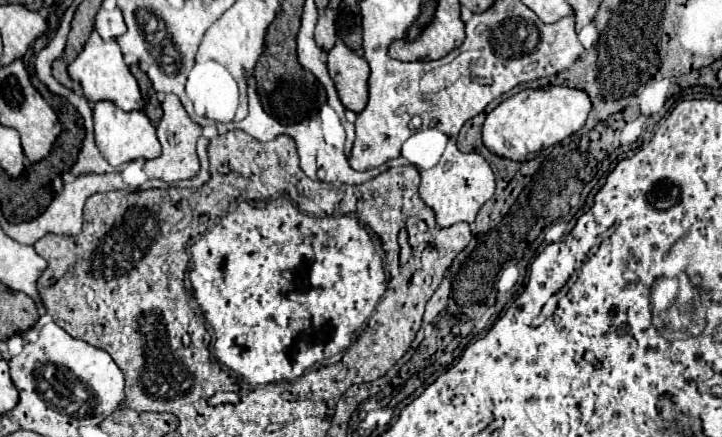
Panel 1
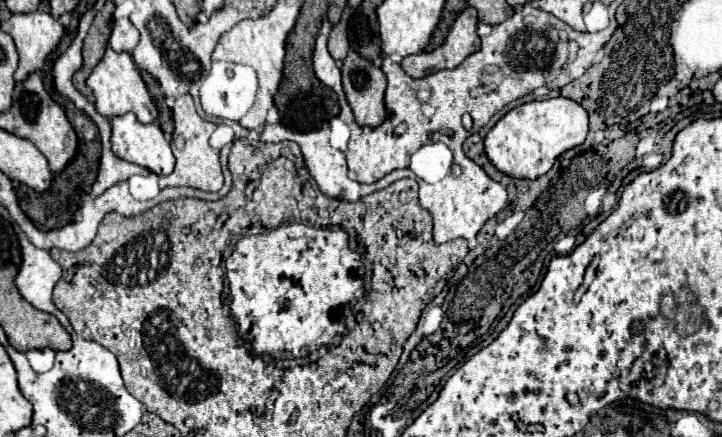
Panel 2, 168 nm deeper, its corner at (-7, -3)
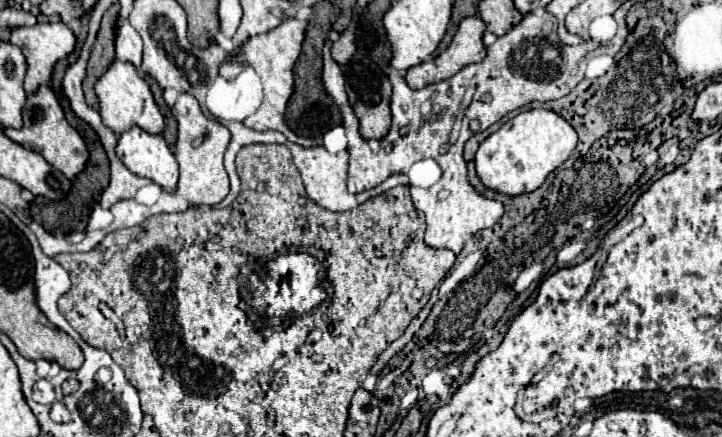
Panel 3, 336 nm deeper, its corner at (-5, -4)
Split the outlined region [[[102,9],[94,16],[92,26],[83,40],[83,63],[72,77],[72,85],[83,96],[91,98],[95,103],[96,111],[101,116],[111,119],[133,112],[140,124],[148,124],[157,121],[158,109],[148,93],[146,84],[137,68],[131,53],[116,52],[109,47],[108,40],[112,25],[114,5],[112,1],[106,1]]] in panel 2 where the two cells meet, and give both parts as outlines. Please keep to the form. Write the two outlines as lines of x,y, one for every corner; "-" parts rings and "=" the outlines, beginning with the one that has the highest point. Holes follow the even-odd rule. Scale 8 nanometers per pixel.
106,1
105,3
102,9
94,16
92,26
90,26
90,30
88,30
88,34
83,40
82,67
72,77
72,85
87,98
92,98
92,93
85,84
86,79
102,58
106,47
109,47
108,40
115,6
112,1
=
106,47
102,58
98,61
96,67
92,69
90,75
88,75
85,84
91,91
91,100
95,103
96,111
101,116
111,119
113,116
133,112
140,124
157,121
157,106
150,97
150,93
148,93
141,71
137,68
131,53
116,52
112,48

